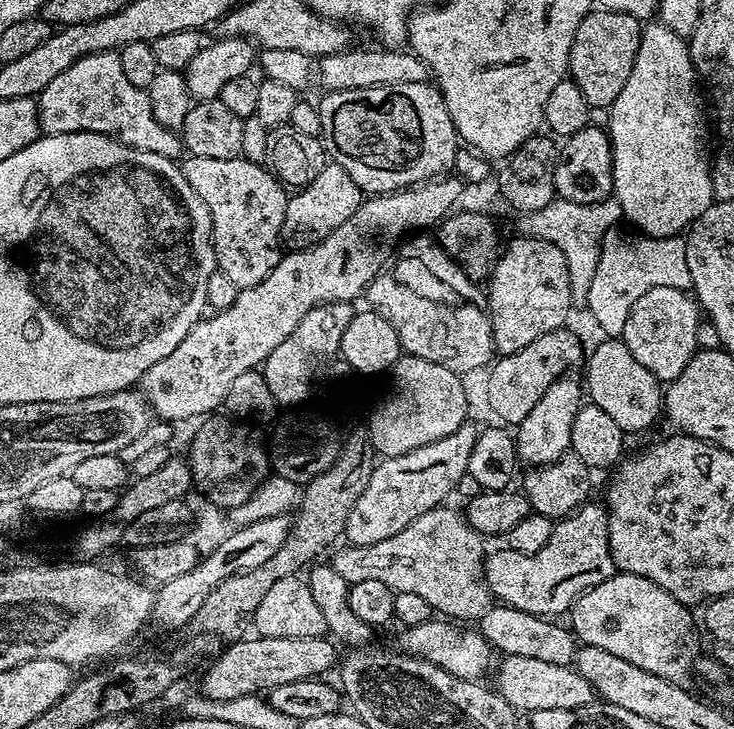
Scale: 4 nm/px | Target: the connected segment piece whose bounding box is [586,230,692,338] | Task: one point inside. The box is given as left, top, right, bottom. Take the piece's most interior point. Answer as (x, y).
(629, 266)

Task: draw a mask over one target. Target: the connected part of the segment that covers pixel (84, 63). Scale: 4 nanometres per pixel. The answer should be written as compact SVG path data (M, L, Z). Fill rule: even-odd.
M99 52L90 54L78 62L74 62L54 82L50 82L38 94L40 110L40 126L45 133L57 132L97 132L103 136L110 136L131 148L146 150L154 154L162 154L162 158L176 160L182 152L182 140L173 129L163 128L150 110L150 98L145 89L133 86L122 74L122 62L116 52Z

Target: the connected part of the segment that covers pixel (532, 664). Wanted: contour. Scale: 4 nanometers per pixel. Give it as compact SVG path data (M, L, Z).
M522 655L504 656L496 670L495 689L514 710L580 709L595 701L596 695L586 678L571 665L555 666L550 662L527 658Z

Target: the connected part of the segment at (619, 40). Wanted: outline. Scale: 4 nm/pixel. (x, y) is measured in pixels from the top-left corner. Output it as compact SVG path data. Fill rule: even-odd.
M593 10L578 26L578 34L574 34L574 42L570 46L568 71L570 78L582 90L589 109L611 109L612 103L622 94L622 86L626 86L626 78L630 78L630 70L634 70L634 58L638 54L642 24L639 19L628 13L616 13L605 10Z

